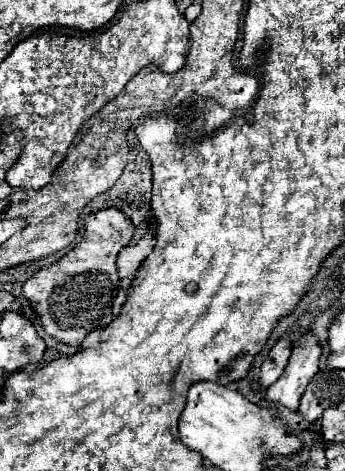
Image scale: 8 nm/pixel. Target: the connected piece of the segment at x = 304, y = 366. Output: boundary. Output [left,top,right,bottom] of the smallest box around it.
[265,335,321,413]

